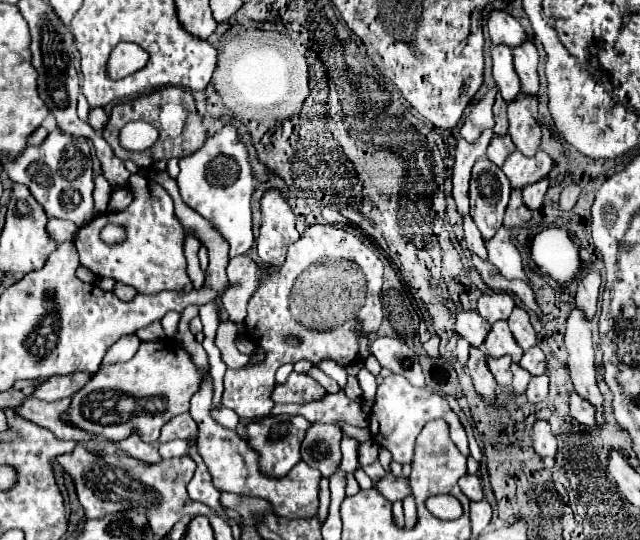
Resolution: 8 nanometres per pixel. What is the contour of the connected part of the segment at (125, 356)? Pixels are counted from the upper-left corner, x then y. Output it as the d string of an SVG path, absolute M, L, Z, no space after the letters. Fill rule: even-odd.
M133 334L133 336L123 336L123 338L119 338L119 342L115 342L115 344L107 350L103 362L105 362L105 364L127 362L127 360L131 360L131 358L135 356L139 344L141 344L141 342L139 342L139 338L137 338L135 334Z

